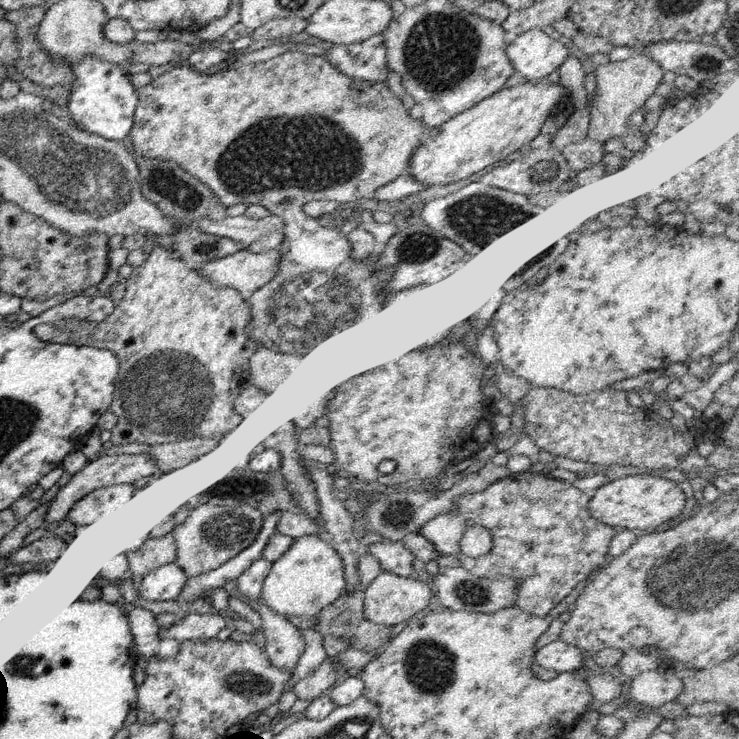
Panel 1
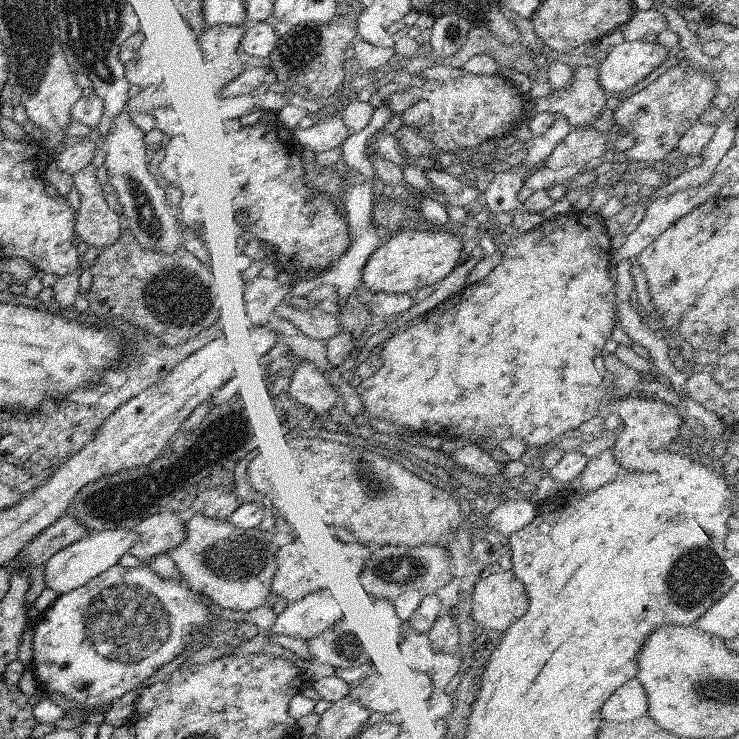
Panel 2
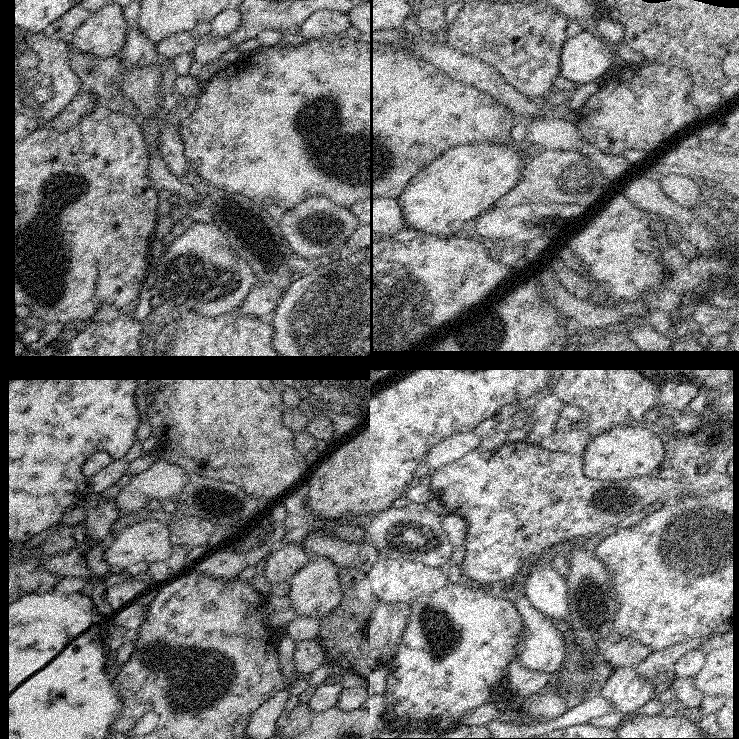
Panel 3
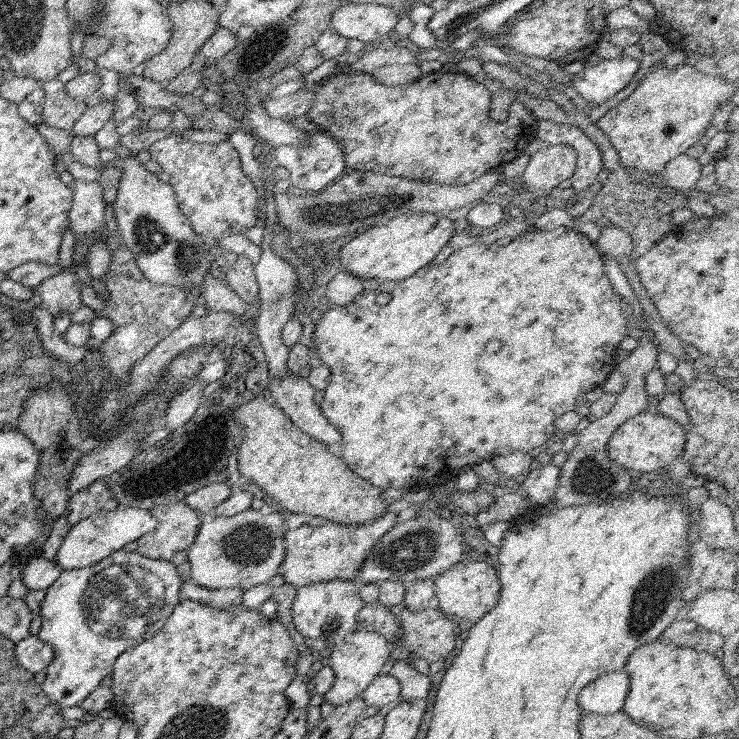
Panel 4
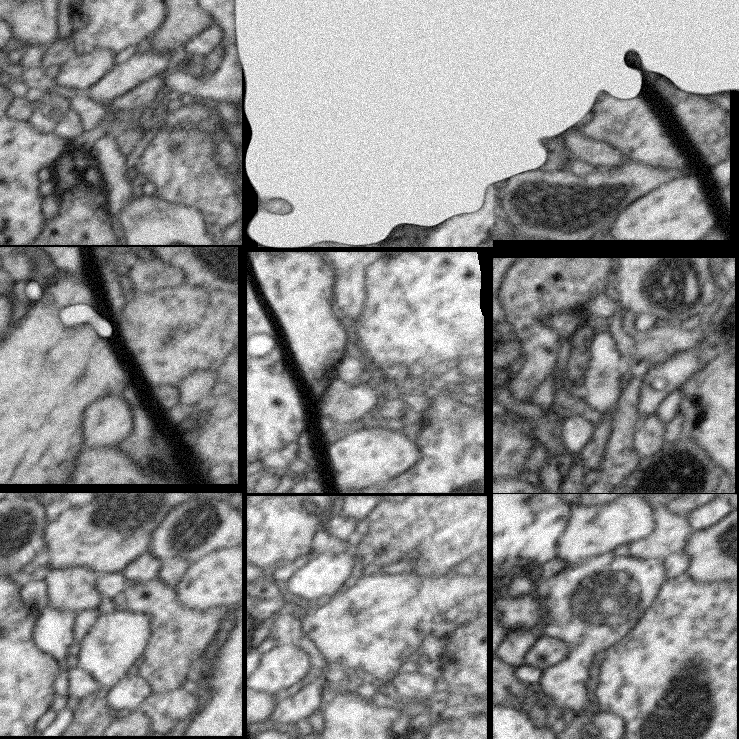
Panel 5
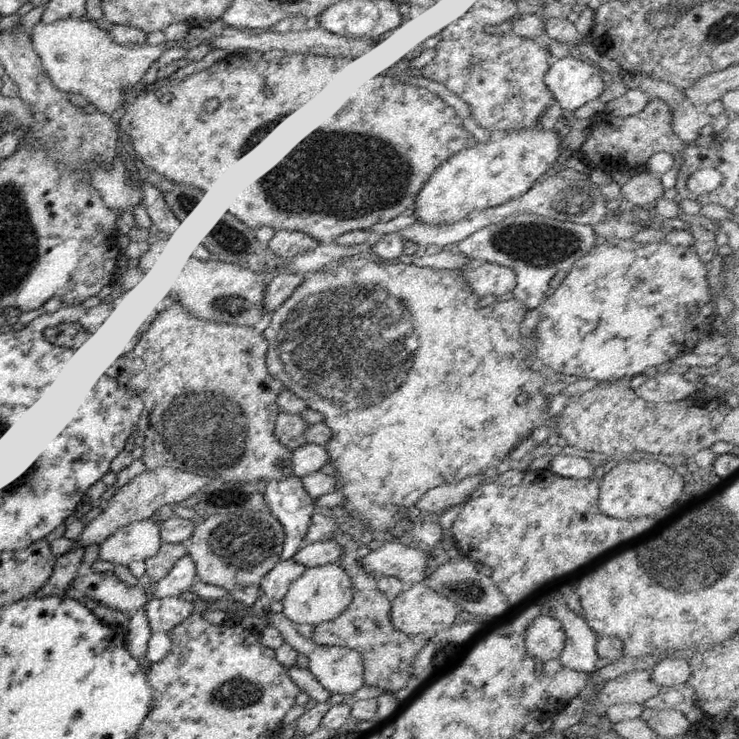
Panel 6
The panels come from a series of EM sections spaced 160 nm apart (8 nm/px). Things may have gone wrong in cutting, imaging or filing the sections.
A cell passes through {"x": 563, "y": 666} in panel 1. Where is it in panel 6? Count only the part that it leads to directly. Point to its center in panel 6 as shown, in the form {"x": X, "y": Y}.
{"x": 544, "y": 639}

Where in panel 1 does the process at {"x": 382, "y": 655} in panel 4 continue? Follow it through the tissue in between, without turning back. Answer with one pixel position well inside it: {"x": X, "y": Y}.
{"x": 306, "y": 580}

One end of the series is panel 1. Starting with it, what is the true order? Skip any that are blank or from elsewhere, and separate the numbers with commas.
1, 6, 3, 5, 4, 2

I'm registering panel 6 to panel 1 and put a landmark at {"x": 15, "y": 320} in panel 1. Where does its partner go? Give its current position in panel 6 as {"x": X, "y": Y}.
{"x": 11, "y": 318}

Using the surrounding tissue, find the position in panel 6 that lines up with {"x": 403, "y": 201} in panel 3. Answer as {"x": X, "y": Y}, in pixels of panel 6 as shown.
{"x": 401, "y": 219}

